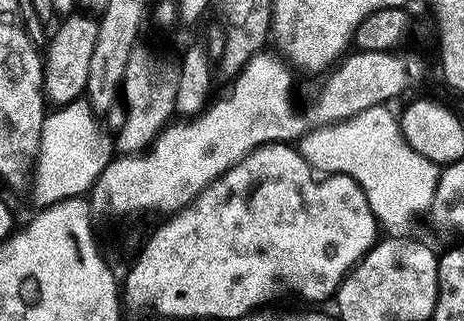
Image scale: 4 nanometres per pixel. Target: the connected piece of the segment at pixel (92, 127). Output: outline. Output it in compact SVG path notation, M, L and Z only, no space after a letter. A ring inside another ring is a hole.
M87 98L52 111L44 122L31 180L36 207L44 210L65 200L88 195L96 187L98 178L106 172L107 166L113 163L116 150L114 137L101 125Z

